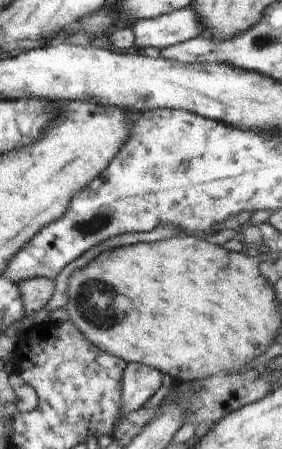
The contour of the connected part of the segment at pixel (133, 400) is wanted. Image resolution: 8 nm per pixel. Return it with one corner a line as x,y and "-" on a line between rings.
128,363
123,373
120,413
122,418
143,408
162,387
163,374
154,368

